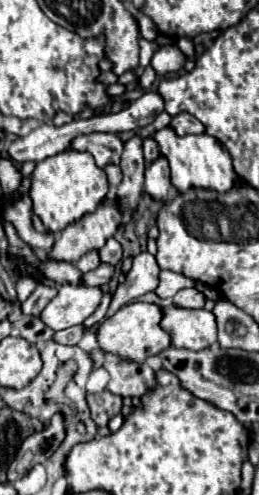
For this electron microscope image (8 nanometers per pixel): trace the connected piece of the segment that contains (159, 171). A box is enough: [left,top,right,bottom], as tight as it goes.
[144,155,172,201]

